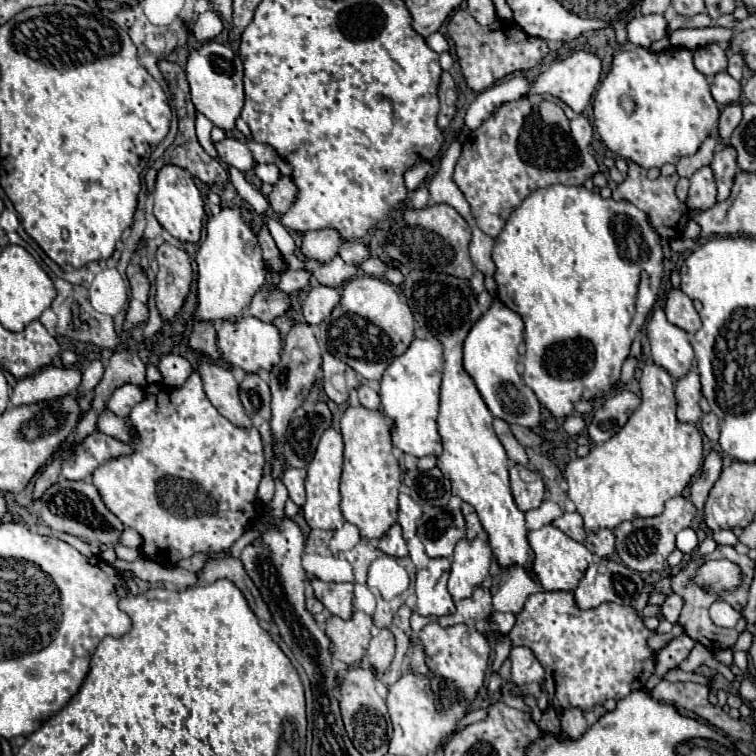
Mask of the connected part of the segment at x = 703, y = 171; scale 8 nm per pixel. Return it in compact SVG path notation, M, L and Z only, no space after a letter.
M702 166L690 178L690 190L686 198L688 210L708 210L716 204L716 182L710 166Z

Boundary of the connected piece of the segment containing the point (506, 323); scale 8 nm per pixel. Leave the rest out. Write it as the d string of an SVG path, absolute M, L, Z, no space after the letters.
M494 300L490 310L474 324L466 342L464 342L464 368L474 378L476 388L480 390L488 410L494 418L500 418L508 424L518 426L538 426L540 424L540 404L536 394L526 388L522 382L516 364L518 364L518 346L524 340L524 324L522 318L506 308L500 300Z

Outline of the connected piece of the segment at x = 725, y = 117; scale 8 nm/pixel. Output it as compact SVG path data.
M728 104L728 106L722 108L718 132L720 132L720 138L722 138L724 142L730 138L732 130L738 126L740 120L742 120L742 106L740 106L740 104Z

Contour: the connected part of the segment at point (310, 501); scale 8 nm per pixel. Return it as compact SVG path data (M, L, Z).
M328 428L318 444L316 456L308 466L308 478L306 478L306 504L302 506L304 518L310 528L320 528L320 530L338 530L346 522L342 512L340 512L340 482L342 474L342 436L334 428Z

